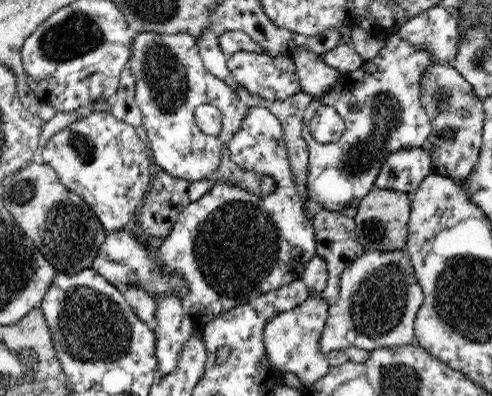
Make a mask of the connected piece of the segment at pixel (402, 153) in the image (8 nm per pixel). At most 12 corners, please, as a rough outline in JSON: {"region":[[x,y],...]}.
{"region":[[425,146],[394,150],[374,187],[411,194],[432,172]]}

